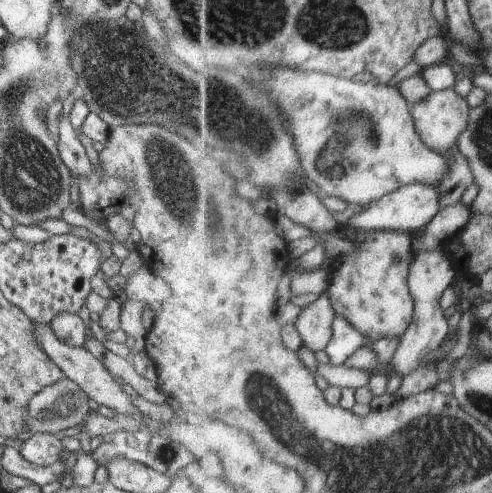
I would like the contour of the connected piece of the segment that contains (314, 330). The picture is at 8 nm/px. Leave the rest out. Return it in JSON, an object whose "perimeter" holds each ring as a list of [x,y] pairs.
{"perimeter":[[[326,290],[319,294],[317,300],[300,311],[295,323],[304,345],[313,353],[325,351],[329,346],[333,338],[333,323],[336,315]]]}

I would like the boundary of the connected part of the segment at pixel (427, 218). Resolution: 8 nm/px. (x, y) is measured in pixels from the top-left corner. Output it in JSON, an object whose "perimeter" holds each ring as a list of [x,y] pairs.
{"perimeter":[[[413,183],[402,186],[396,191],[386,194],[378,201],[369,204],[363,212],[348,220],[345,227],[351,228],[351,230],[359,230],[362,233],[393,229],[411,235],[420,234],[443,208],[441,206],[442,194],[438,188],[439,186],[431,183]]]}

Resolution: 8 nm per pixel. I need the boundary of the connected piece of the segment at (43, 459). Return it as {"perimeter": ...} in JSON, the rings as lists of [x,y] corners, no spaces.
{"perimeter":[[[52,432],[35,433],[23,441],[19,454],[27,461],[40,467],[59,462],[61,458],[61,441]]]}

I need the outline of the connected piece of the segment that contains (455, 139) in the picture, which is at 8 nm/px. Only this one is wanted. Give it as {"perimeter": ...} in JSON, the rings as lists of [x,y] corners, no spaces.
{"perimeter":[[[447,89],[433,91],[430,97],[423,99],[423,102],[412,106],[412,113],[415,117],[416,129],[426,145],[442,155],[453,156],[454,148],[458,148],[459,137],[470,121],[471,109],[467,98],[462,98],[453,89]]]}

